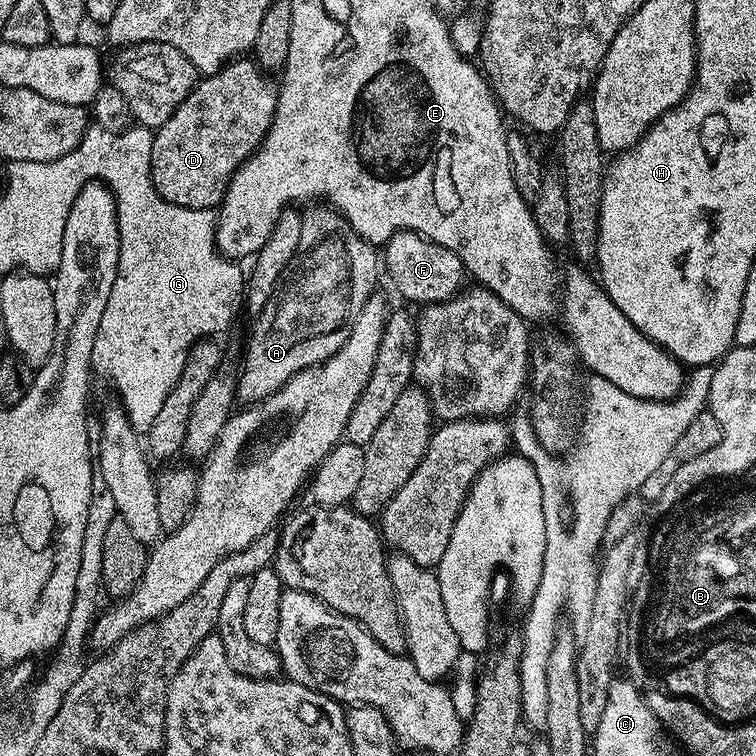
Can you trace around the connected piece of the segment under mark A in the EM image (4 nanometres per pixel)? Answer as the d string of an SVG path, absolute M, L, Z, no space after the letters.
M328 206L312 207L307 209L309 212L303 213L302 238L298 242L296 257L289 262L284 279L276 285L272 297L255 317L256 325L252 328L248 350L244 354L244 368L242 364L236 382L236 395L241 401L244 400L245 405L265 400L287 380L294 378L294 374L329 360L346 342L346 338L350 338L354 322L358 314L362 314L362 306L366 306L368 299L377 291L377 249L362 239L341 213Z

